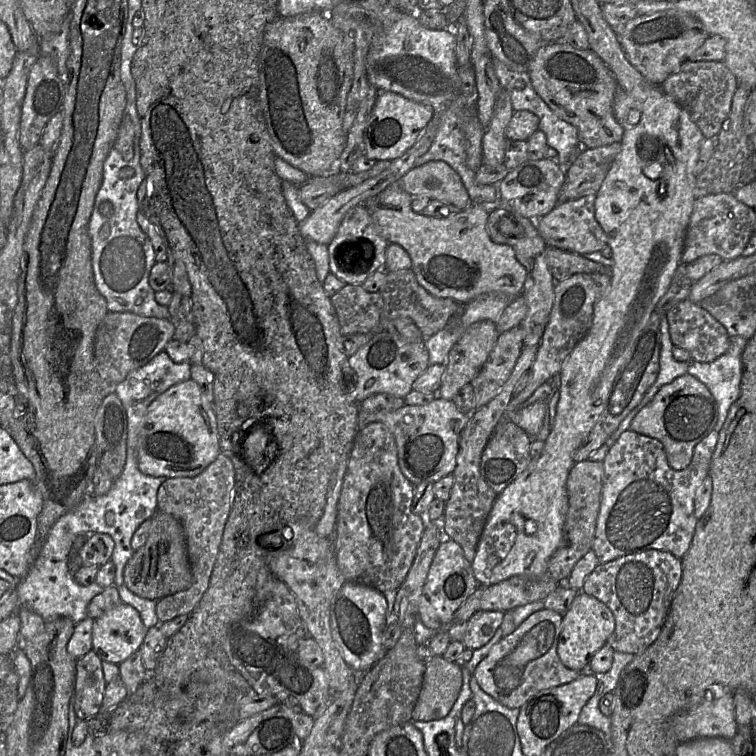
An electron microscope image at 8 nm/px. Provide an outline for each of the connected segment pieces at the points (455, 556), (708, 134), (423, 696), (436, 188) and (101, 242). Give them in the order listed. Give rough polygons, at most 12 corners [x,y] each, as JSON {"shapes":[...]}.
{"shapes":[[[441,540],[418,620],[447,627],[478,586],[461,546]],[[723,61],[684,62],[661,85],[714,141],[737,79]],[[425,664],[412,721],[446,717],[463,684],[461,666]],[[442,160],[413,167],[398,182],[461,210],[474,204]],[[114,145],[88,226],[108,312],[170,319],[137,222],[140,148]]]}

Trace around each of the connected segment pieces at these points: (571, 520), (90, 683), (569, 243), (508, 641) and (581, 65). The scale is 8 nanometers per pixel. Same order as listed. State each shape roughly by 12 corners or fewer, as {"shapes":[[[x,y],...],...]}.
{"shapes":[[[603,461],[570,469],[568,511],[548,572],[565,583],[592,549]],[[92,649],[76,660],[73,709],[98,714],[106,684]],[[596,194],[559,202],[536,222],[549,247],[584,255],[607,238]],[[543,608],[494,644],[473,673],[508,708],[590,672],[557,645]],[[548,43],[528,74],[583,148],[620,143],[619,86],[591,49]]]}

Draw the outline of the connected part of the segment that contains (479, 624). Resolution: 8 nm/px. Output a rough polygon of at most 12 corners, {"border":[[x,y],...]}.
{"border":[[477,610],[462,642],[484,646],[501,626],[504,612]]}

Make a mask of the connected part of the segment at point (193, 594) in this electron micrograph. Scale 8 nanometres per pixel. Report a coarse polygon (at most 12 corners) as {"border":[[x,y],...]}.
{"border":[[222,453],[166,478],[157,508],[183,526],[192,582],[156,601],[188,616],[208,589],[235,485]]}

